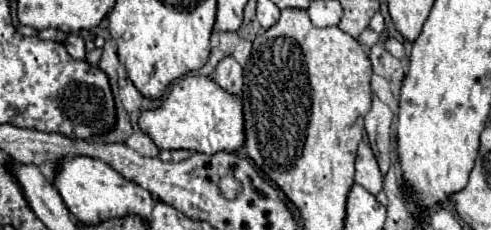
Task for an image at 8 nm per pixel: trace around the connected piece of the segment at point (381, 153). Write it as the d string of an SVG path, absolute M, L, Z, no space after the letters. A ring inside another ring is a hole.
M373 96L373 108L365 116L365 130L369 136L369 146L379 162L379 170L383 176L387 174L391 166L391 154L393 154L391 128L393 128L391 108L383 104L377 96Z

